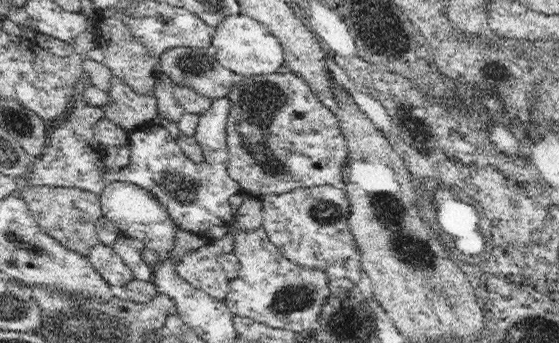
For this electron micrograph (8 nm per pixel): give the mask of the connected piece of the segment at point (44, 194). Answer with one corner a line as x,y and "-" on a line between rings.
29,183
21,190
19,197
29,207
41,231
61,246
87,258
90,250
99,243
96,226
103,215
100,194
76,187
51,187

